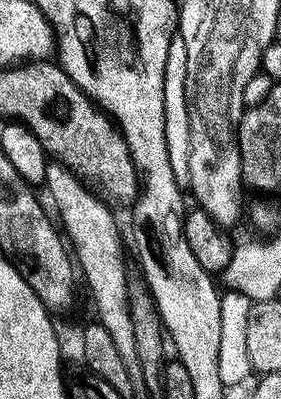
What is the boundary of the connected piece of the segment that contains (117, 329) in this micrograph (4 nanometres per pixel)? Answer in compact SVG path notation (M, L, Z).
M61 164L49 165L46 172L46 190L52 193L52 198L56 201L67 237L71 243L73 240L82 252L82 262L90 276L92 294L96 297L96 310L100 313L99 325L104 326L106 332L110 332L113 337L114 344L130 372L132 383L143 383L142 364L138 360L138 339L134 337L132 303L128 293L130 273L128 274L124 264L124 238L120 235L119 224L116 223L117 211L89 183Z

